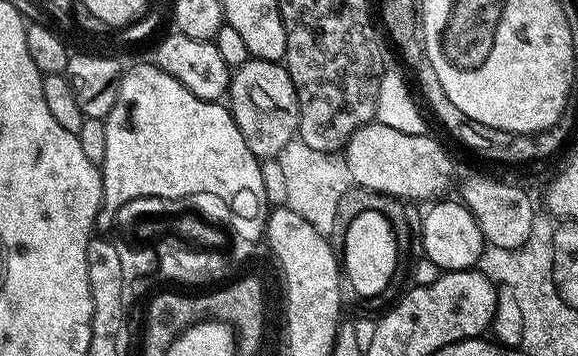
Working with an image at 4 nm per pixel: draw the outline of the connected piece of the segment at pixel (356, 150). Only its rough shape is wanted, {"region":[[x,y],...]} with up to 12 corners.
{"region":[[373,120],[342,150],[353,186],[428,203],[454,189],[432,135]]}

